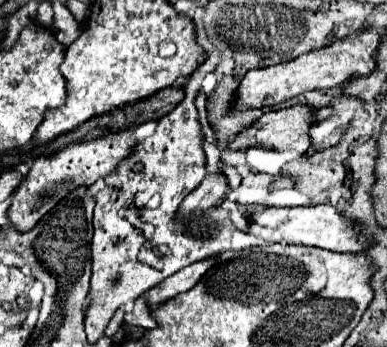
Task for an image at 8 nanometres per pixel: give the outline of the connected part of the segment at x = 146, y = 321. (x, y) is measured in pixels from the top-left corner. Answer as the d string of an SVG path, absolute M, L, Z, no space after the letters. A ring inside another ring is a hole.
M145 296L135 298L133 308L129 308L129 312L125 314L125 324L141 326L141 328L145 328L145 330L153 330L153 328L157 328L157 322L155 322L155 318L151 316L151 312L153 312L153 308L145 302Z

